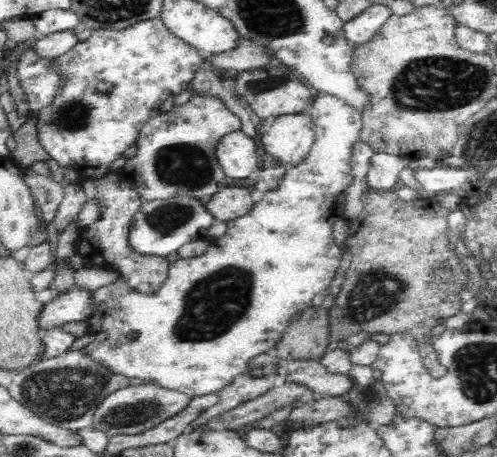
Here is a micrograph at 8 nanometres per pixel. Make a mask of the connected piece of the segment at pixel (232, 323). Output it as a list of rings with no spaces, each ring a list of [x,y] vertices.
[[[318,93],[307,109],[313,120],[313,132],[315,141],[312,144],[308,156],[300,161],[298,165],[290,166],[286,171],[286,176],[282,182],[273,189],[266,191],[259,202],[255,202],[252,210],[236,220],[227,221],[227,231],[220,238],[209,239],[208,249],[197,257],[180,258],[170,262],[168,268],[168,280],[157,290],[151,293],[130,292],[123,280],[117,278],[116,282],[102,286],[94,290],[92,294],[92,305],[94,305],[94,314],[87,318],[87,334],[93,335],[94,340],[86,345],[91,349],[91,356],[100,362],[102,366],[108,366],[118,374],[123,374],[128,379],[138,379],[144,382],[158,382],[161,386],[178,390],[188,394],[191,398],[204,396],[206,394],[216,394],[231,384],[238,376],[247,373],[251,361],[262,353],[274,352],[276,345],[282,340],[284,330],[290,326],[294,315],[302,312],[305,308],[311,306],[312,299],[322,290],[328,290],[330,282],[334,280],[340,260],[344,252],[334,240],[334,221],[336,219],[346,219],[344,210],[346,210],[346,190],[352,186],[354,176],[352,176],[352,152],[354,146],[360,142],[360,130],[362,130],[362,114],[354,110],[351,106],[342,102],[335,96],[326,93]]]

